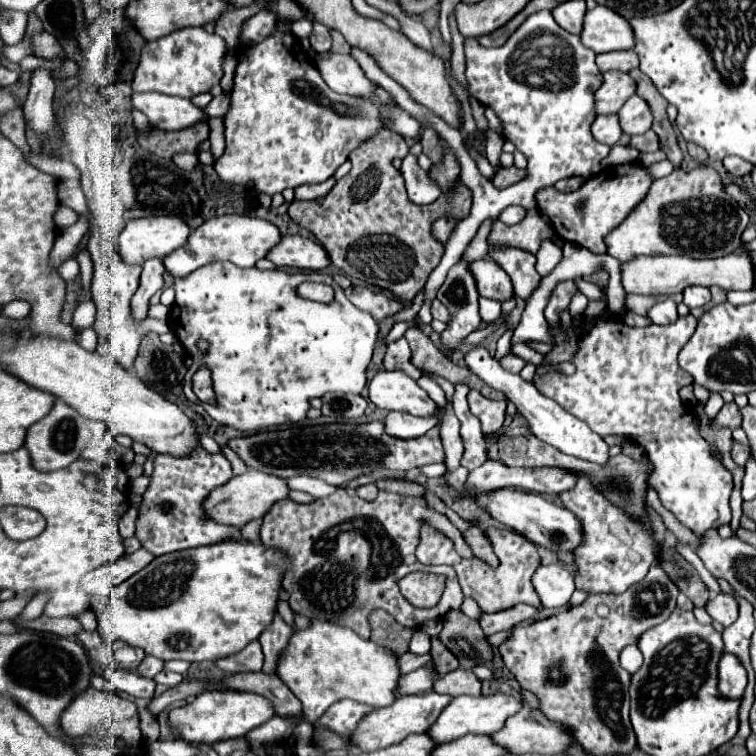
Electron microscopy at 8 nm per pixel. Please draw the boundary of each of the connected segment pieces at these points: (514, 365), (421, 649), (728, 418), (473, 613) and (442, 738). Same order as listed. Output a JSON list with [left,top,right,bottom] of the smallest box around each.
[[499,353,527,373],[409,631,431,655],[713,403,741,431],[461,597,481,619],[429,693,523,743]]

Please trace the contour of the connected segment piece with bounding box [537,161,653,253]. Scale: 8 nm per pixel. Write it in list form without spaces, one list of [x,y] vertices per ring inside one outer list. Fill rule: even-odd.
[[[641,161],[625,163],[613,169],[603,169],[601,173],[589,177],[573,193],[559,193],[555,187],[541,189],[537,193],[537,207],[551,219],[551,225],[561,239],[581,245],[593,253],[605,253],[605,235],[621,225],[621,221],[625,221],[625,217],[645,199],[651,183],[653,177]],[[579,203],[585,203],[583,209],[579,209]]]

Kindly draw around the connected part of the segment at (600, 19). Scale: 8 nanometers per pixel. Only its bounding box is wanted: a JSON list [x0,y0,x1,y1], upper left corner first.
[581,5,635,53]

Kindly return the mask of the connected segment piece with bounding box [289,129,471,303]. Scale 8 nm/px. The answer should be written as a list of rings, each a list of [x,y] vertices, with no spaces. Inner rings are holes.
[[[389,129],[379,131],[349,155],[353,169],[337,181],[329,195],[313,201],[293,201],[289,215],[321,241],[331,263],[345,275],[389,289],[399,301],[411,303],[445,251],[431,237],[431,223],[443,213],[455,215],[457,219],[467,217],[471,191],[459,185],[453,195],[443,195],[429,205],[409,201],[405,181],[391,165],[395,157],[405,157],[407,153],[409,147],[399,133]]]

